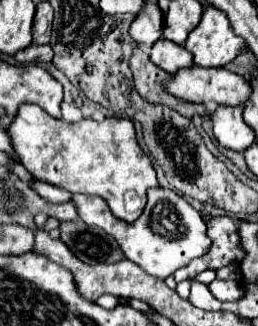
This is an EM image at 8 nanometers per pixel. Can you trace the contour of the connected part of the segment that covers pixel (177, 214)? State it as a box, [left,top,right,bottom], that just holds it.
[70,188,212,280]

